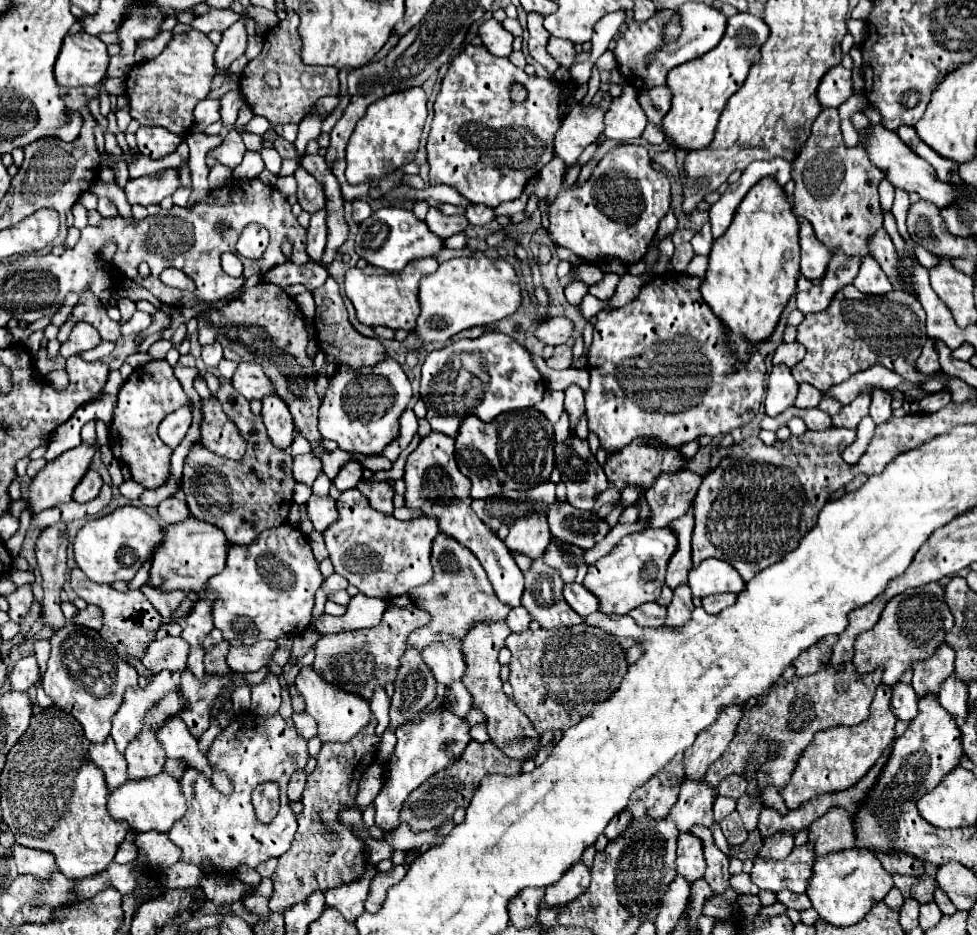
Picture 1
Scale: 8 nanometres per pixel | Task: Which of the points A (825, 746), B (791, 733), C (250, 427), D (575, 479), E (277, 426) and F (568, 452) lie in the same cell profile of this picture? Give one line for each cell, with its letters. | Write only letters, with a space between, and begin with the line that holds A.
A
B
C
D F
E

